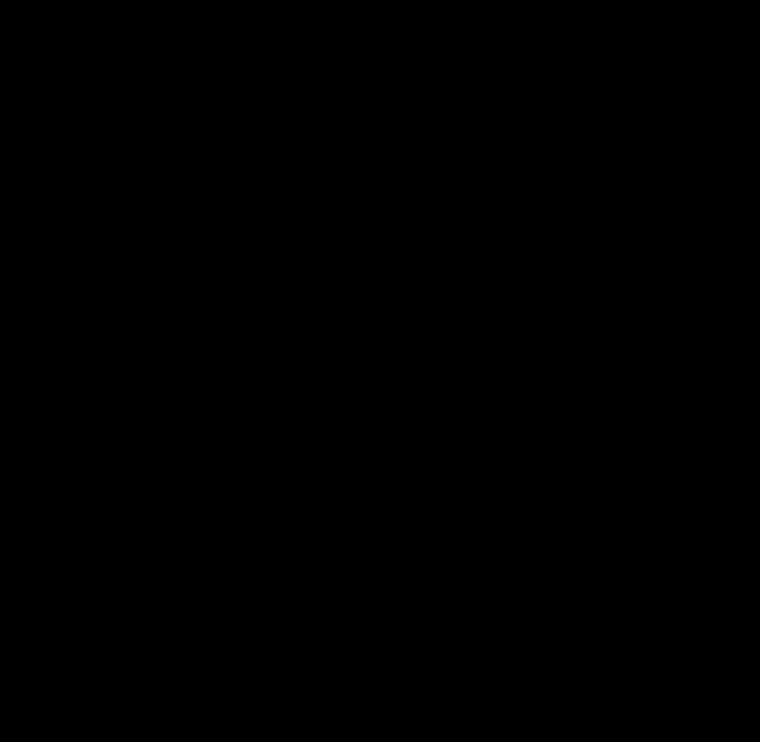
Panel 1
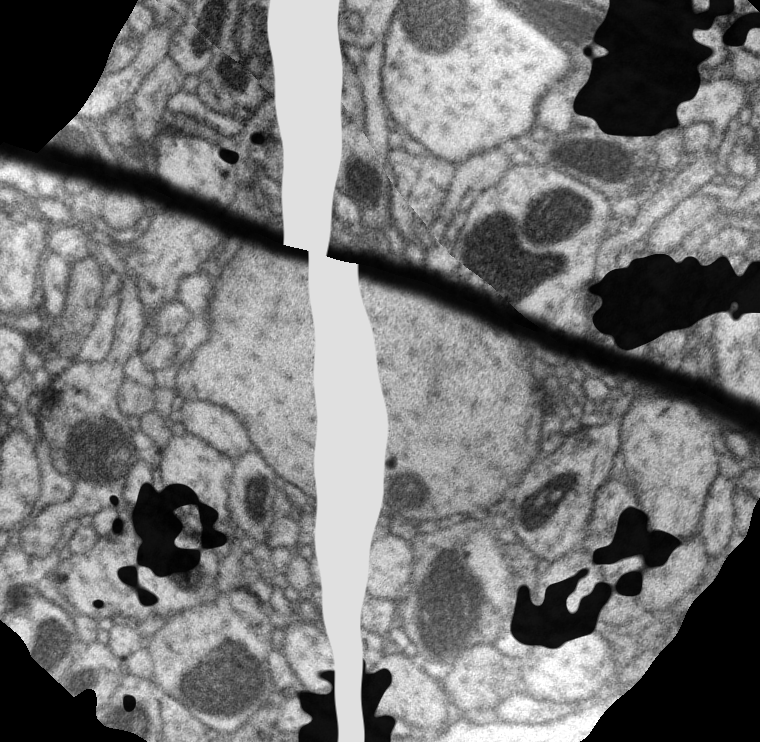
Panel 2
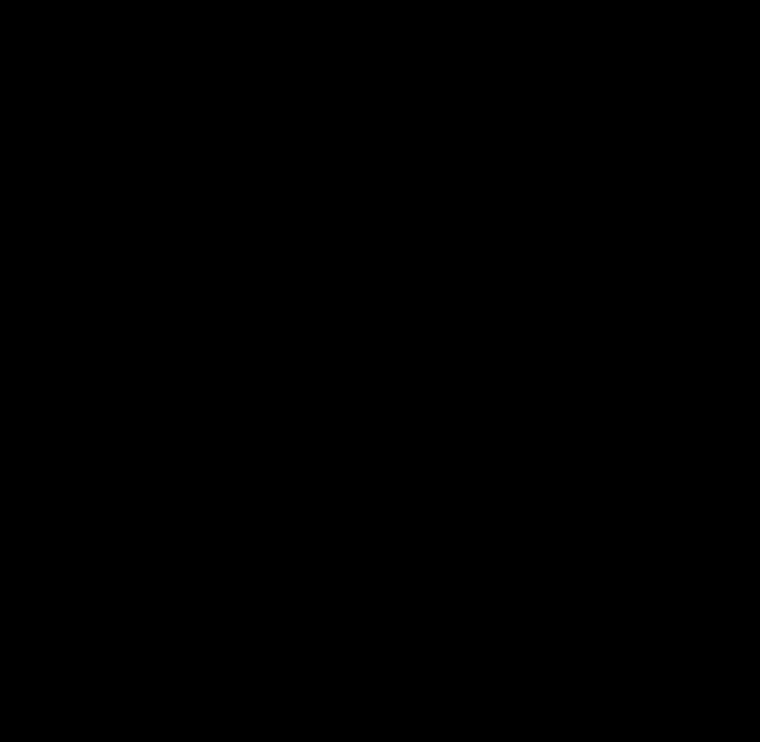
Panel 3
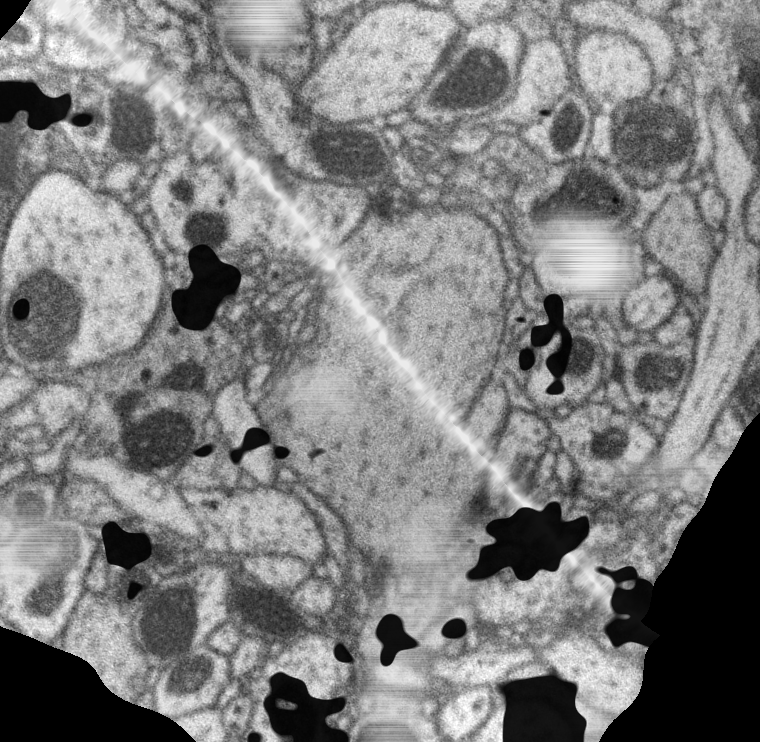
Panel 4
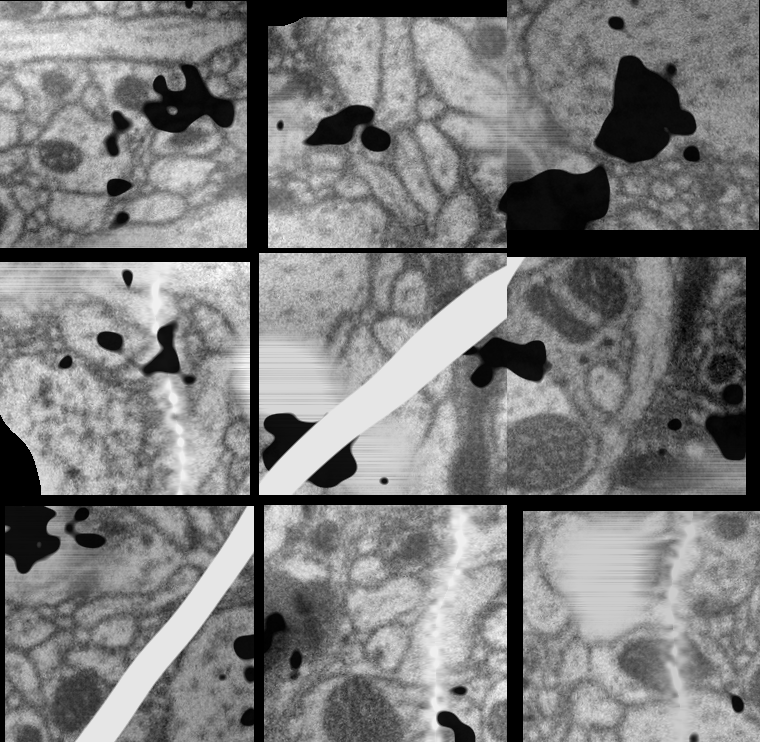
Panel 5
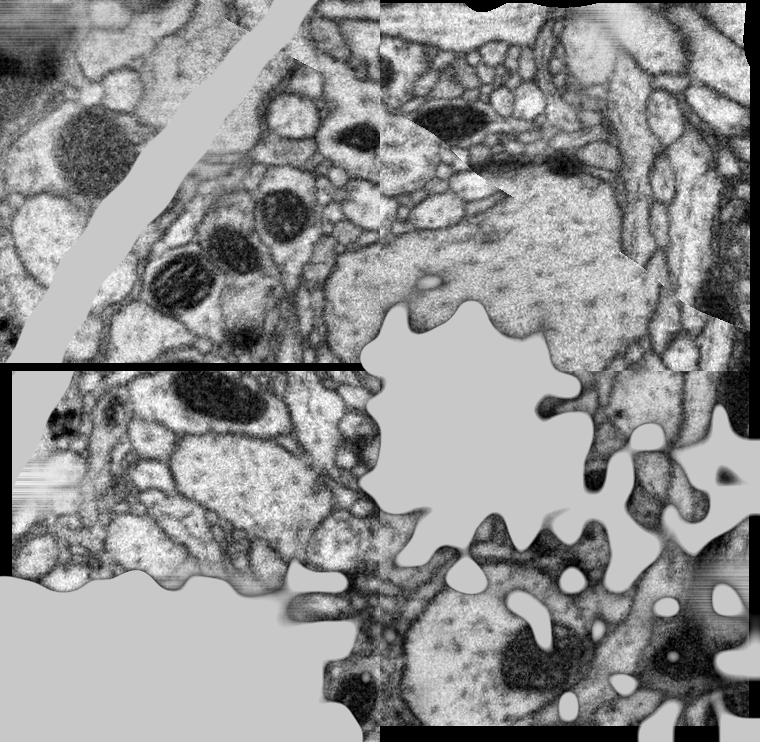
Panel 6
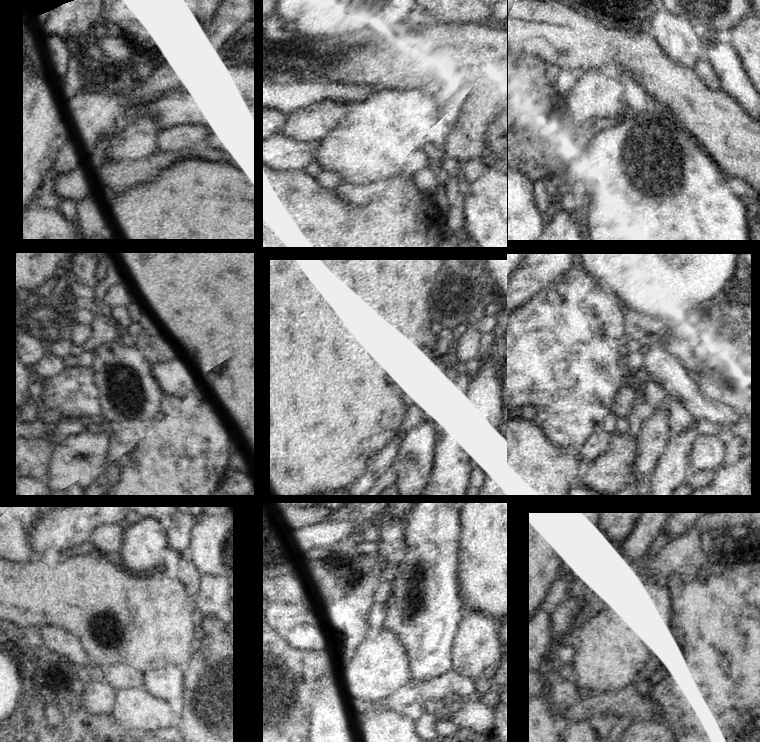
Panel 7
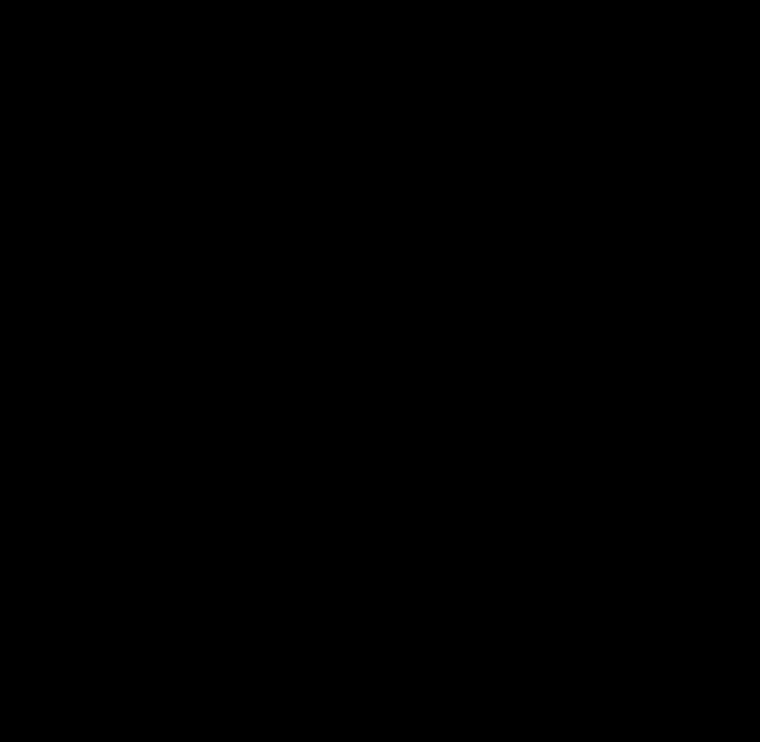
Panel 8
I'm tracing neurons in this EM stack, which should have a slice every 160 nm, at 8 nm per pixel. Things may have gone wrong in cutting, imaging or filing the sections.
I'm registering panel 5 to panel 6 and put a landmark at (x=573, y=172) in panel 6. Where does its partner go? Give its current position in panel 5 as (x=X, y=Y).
(x=340, y=203)

